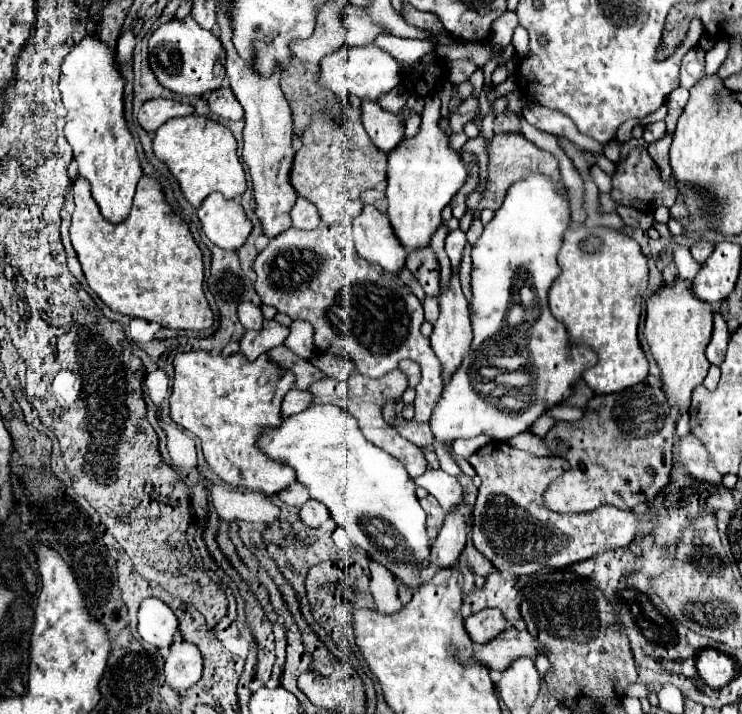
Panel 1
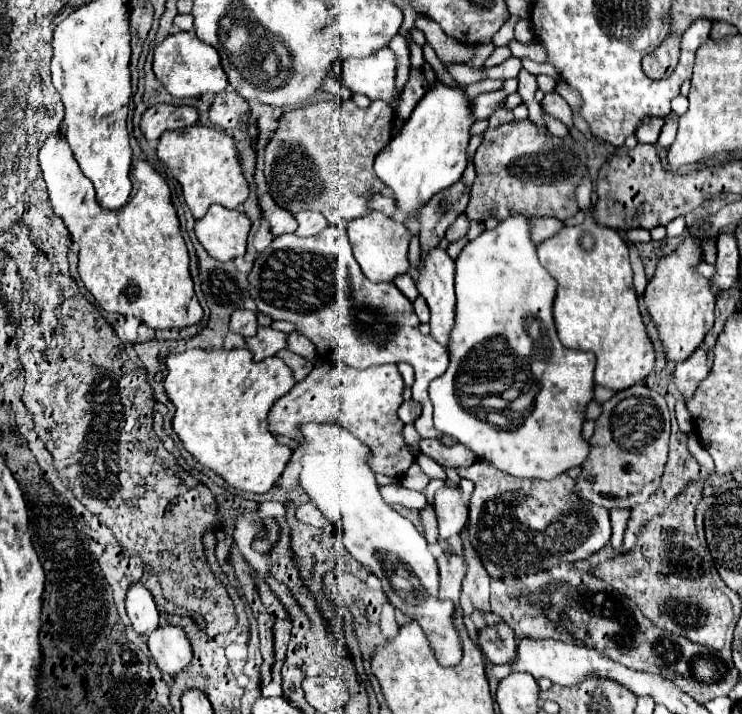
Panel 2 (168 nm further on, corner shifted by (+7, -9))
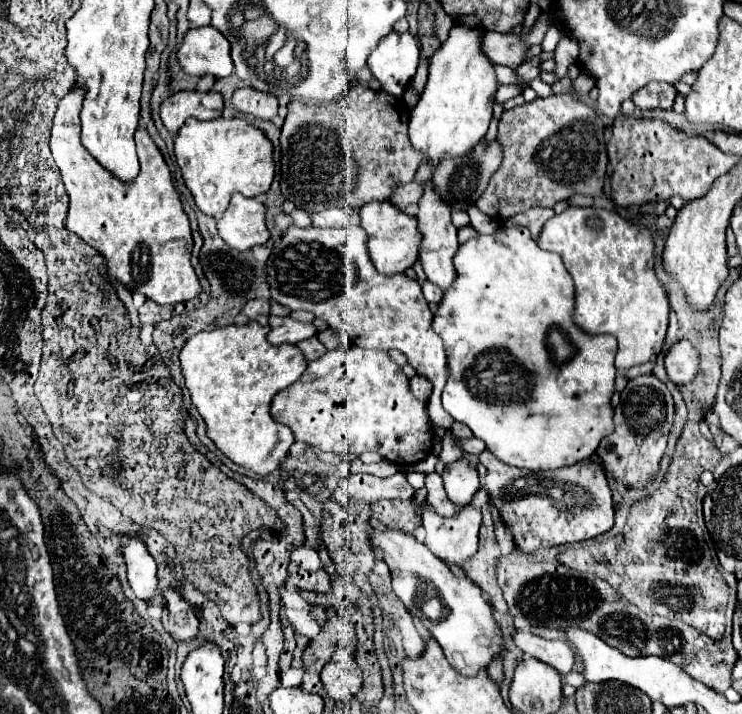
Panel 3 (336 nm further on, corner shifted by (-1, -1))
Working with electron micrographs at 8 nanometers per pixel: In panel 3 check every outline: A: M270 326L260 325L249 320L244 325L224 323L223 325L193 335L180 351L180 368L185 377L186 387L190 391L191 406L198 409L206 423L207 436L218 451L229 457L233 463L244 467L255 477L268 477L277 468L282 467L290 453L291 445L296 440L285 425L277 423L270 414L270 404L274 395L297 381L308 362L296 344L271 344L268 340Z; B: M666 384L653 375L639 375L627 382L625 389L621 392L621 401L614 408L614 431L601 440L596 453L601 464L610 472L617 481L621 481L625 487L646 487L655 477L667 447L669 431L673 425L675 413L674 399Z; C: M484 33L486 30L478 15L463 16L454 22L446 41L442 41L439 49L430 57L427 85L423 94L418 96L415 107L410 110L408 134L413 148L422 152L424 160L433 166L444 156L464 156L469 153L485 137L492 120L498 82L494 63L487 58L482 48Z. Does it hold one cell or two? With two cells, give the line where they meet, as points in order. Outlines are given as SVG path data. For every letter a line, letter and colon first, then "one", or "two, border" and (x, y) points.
A: one
B: one
C: one

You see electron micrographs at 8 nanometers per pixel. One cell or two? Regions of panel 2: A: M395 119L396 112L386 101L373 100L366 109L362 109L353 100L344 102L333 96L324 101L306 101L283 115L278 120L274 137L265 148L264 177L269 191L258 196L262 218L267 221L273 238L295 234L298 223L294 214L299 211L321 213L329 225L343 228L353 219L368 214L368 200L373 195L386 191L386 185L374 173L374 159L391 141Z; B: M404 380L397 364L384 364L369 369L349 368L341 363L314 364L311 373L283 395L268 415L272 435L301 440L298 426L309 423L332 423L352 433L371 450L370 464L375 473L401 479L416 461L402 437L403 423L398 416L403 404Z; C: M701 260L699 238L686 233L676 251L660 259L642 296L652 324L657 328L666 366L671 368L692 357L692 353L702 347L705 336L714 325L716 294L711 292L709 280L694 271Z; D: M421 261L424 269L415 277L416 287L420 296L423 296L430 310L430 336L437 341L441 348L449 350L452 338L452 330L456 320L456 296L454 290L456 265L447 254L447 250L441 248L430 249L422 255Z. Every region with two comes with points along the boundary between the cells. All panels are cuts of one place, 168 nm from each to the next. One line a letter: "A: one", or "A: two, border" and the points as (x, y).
A: two, border (268, 192), (278, 204), (293, 214)
B: one
C: one
D: one

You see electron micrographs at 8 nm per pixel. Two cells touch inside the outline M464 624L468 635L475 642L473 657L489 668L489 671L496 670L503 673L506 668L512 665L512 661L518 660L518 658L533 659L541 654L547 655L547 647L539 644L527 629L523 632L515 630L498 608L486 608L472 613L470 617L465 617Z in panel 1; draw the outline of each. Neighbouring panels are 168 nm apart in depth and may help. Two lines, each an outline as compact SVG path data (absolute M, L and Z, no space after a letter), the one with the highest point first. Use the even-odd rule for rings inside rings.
M486 608L465 617L465 628L475 645L484 645L509 627L504 613L498 608Z
M509 626L497 637L493 637L484 645L475 645L473 657L483 663L489 671L496 670L503 673L518 658L536 658L547 655L547 647L539 644L528 630L523 632Z

